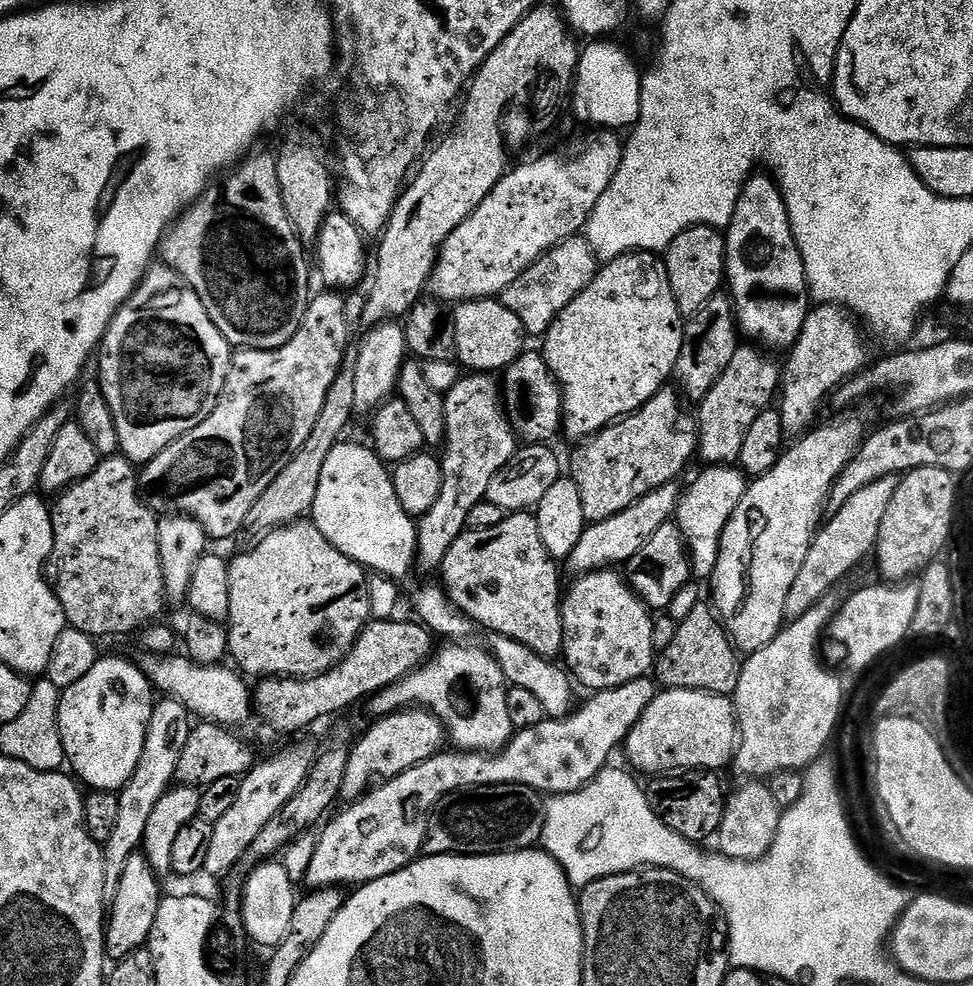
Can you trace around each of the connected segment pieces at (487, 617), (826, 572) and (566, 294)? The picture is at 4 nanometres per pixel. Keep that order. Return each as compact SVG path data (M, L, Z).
M531 511L514 512L505 515L498 526L490 526L486 530L473 528L460 535L444 559L442 587L452 599L452 605L466 613L473 625L480 627L481 624L482 627L489 628L489 633L514 638L538 654L556 658L561 655L564 646L560 613L560 568L558 561L546 550L546 542L542 542L535 515Z
M887 476L854 494L846 506L835 509L831 513L832 521L817 531L812 539L810 550L806 554L806 562L802 562L802 570L798 570L798 578L794 578L794 586L790 586L790 594L786 597L785 621L791 622L802 618L806 610L810 610L824 596L833 591L839 580L844 580L864 559L873 555L878 538L878 526L882 526L882 518L890 507L890 498L894 498L897 477Z
M583 234L571 236L563 240L557 248L551 248L538 262L534 262L510 287L501 292L498 299L506 306L506 310L514 310L520 321L524 323L524 331L529 337L543 337L549 326L590 286L598 271L598 261L590 246L588 237Z

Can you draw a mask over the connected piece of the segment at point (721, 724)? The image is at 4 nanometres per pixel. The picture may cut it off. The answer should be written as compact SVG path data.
M669 688L646 706L642 718L630 730L626 749L631 767L637 773L679 774L685 770L721 770L727 764L729 767L737 743L736 706L729 697Z

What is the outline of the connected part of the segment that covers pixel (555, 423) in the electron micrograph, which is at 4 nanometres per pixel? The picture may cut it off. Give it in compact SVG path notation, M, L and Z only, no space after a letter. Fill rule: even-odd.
M525 349L502 376L502 391L508 417L517 437L527 445L551 443L561 433L564 396L560 383L553 377L541 351Z

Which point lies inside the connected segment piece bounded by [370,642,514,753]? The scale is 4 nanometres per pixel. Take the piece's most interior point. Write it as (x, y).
(463, 685)

